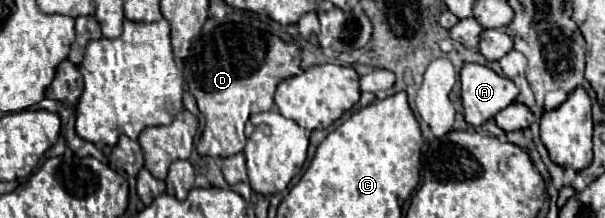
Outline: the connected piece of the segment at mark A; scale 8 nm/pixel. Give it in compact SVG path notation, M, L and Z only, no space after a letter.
M464 64L460 80L464 118L472 126L494 118L502 108L512 104L520 92L510 78L498 76L494 70L480 64Z

